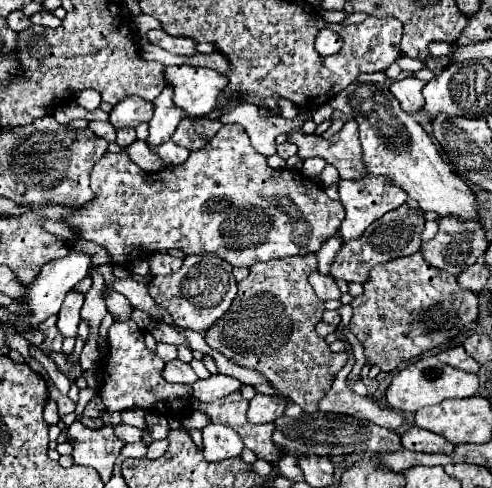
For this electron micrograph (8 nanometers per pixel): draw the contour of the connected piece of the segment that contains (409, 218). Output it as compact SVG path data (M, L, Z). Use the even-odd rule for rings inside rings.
M403 204L401 208L391 210L385 216L381 216L379 220L375 220L359 240L351 240L351 242L341 246L341 250L337 252L337 256L333 260L331 276L341 278L345 282L363 284L369 278L369 270L375 264L389 262L389 260L395 260L399 256L411 256L411 254L419 252L421 232L423 232L423 224L425 224L423 214L425 214L423 210L413 210L409 204Z

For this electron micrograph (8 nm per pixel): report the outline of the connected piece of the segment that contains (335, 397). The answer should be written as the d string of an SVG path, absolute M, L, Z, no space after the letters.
M353 358L347 362L347 366L335 376L331 390L323 396L323 400L319 402L319 412L337 412L337 414L347 414L347 416L355 416L359 420L369 420L375 422L383 428L395 430L403 424L403 414L395 412L395 410L383 410L377 404L371 402L371 398L363 398L357 396L349 384L345 382L347 374L353 368Z

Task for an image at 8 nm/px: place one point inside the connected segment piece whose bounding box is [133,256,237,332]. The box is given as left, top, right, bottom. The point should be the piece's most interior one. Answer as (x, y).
(201, 291)

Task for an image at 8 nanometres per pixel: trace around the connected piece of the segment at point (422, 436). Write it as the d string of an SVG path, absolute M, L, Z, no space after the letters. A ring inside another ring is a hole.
M411 426L401 434L401 444L403 448L415 452L453 452L453 444L449 444L443 436L417 426Z

